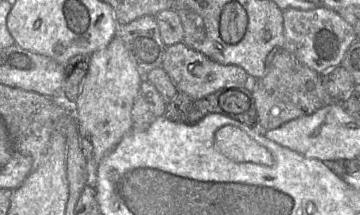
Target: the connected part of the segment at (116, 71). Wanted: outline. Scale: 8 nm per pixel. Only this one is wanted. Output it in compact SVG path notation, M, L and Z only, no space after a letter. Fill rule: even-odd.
M115 35L106 47L90 56L88 72L79 96L71 106L86 159L87 184L95 188L99 162L133 129L132 106L136 97L141 94L144 75L132 62L118 35Z

